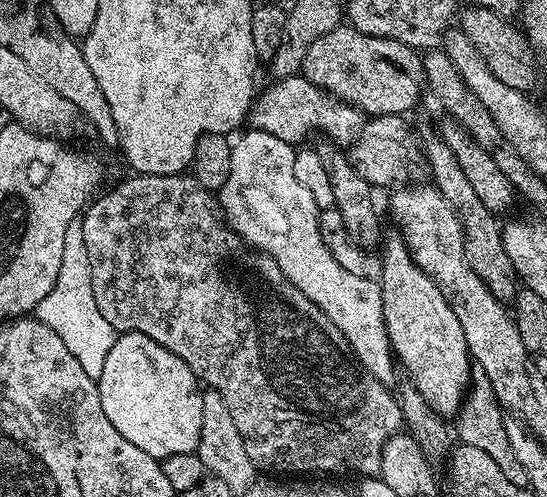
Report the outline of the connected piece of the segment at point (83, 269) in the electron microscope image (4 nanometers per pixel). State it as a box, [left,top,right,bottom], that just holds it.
[34,224,117,380]

